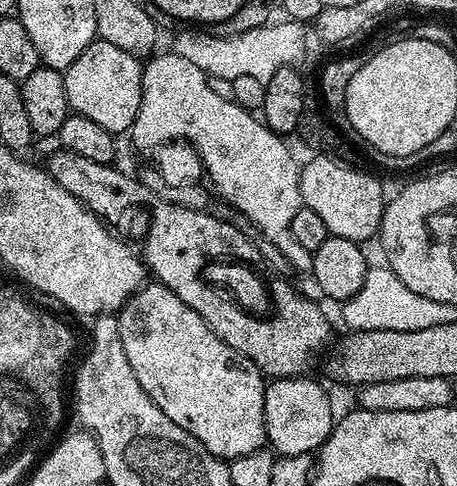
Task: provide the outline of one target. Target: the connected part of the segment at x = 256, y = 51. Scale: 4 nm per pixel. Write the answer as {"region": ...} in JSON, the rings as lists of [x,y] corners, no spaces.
{"region":[[[291,21],[283,22],[273,22],[271,25],[262,27],[249,26],[248,31],[240,31],[237,35],[207,35],[204,32],[207,30],[204,29],[184,29],[188,31],[180,31],[176,35],[174,51],[175,54],[186,57],[186,61],[198,65],[198,69],[202,69],[204,74],[213,80],[231,81],[234,77],[258,77],[258,81],[267,83],[270,77],[274,77],[274,73],[278,73],[278,69],[299,64],[299,59],[304,55],[305,24]]]}

